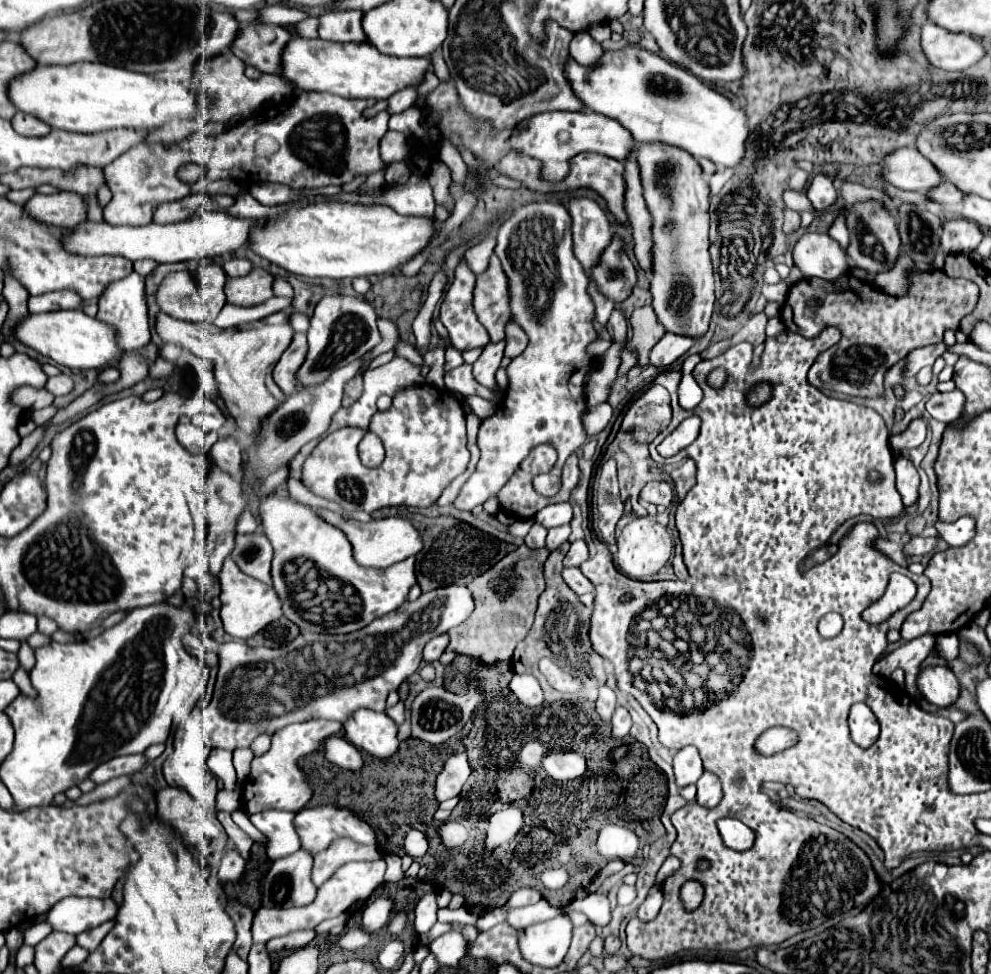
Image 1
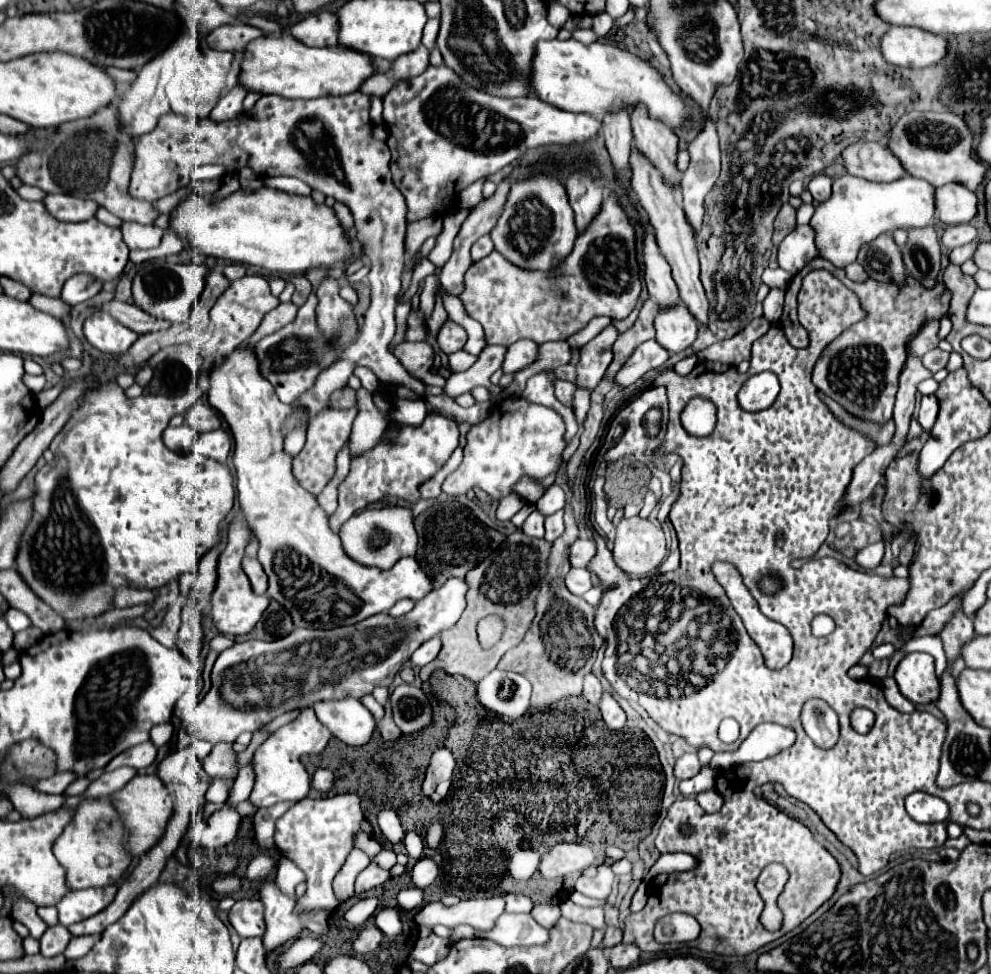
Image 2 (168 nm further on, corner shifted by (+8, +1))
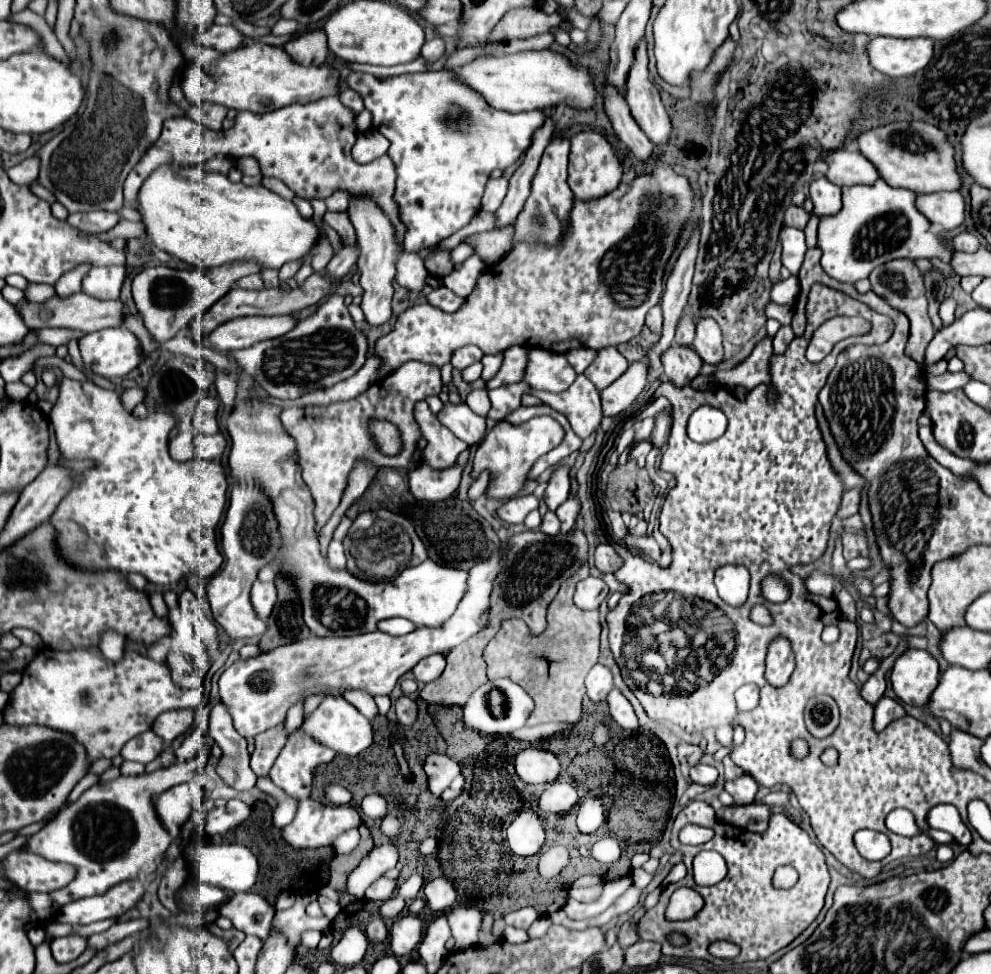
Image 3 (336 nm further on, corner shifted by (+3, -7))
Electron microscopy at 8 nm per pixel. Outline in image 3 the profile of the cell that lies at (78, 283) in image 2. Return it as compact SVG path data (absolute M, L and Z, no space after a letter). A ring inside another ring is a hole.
M124 266L90 268L82 280L80 292L92 298L98 298L98 300L118 300L120 288L124 282L124 274L126 274Z

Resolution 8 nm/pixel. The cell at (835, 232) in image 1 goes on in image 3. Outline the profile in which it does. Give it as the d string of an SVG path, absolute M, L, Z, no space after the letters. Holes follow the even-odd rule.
M878 180L874 186L846 186L846 188L842 188L842 204L844 204L842 210L840 210L838 214L832 214L832 216L820 216L818 248L822 250L822 268L824 268L824 272L826 272L828 276L832 276L834 280L854 284L854 282L860 280L860 278L868 278L870 272L872 272L876 266L880 266L880 264L884 264L884 262L888 262L888 260L894 260L894 258L910 258L910 260L914 260L914 258L928 258L928 260L940 258L944 264L950 264L950 262L952 262L952 252L946 250L946 248L938 242L938 236L934 236L934 232L932 232L930 220L916 208L916 196L918 196L916 192L912 192L912 190L908 190L908 188L892 188L892 186L888 186L884 180Z

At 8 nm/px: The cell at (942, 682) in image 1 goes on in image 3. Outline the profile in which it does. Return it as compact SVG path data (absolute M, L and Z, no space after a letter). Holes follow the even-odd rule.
M908 648L892 668L892 688L896 696L912 706L928 704L932 688L940 682L938 662L924 650Z

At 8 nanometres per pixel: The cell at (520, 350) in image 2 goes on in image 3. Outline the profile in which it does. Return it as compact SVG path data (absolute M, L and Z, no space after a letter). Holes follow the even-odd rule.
M542 348L528 350L528 364L524 372L524 382L528 382L534 390L546 390L560 394L564 392L576 378L576 372L566 362L562 354L548 352Z

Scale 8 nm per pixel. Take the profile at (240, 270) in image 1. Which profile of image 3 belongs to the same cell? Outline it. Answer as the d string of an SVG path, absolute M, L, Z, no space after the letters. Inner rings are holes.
M250 274L250 276L244 276L236 282L238 288L244 288L244 290L262 290L264 284L262 284L262 278L260 274Z

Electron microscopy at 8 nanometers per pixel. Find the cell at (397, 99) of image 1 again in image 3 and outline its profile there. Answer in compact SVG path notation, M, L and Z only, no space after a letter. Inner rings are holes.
M436 36L434 40L430 40L430 42L426 42L422 46L422 58L426 60L428 66L434 64L434 62L438 62L442 58L442 54L444 54L444 42L442 42L440 36Z

